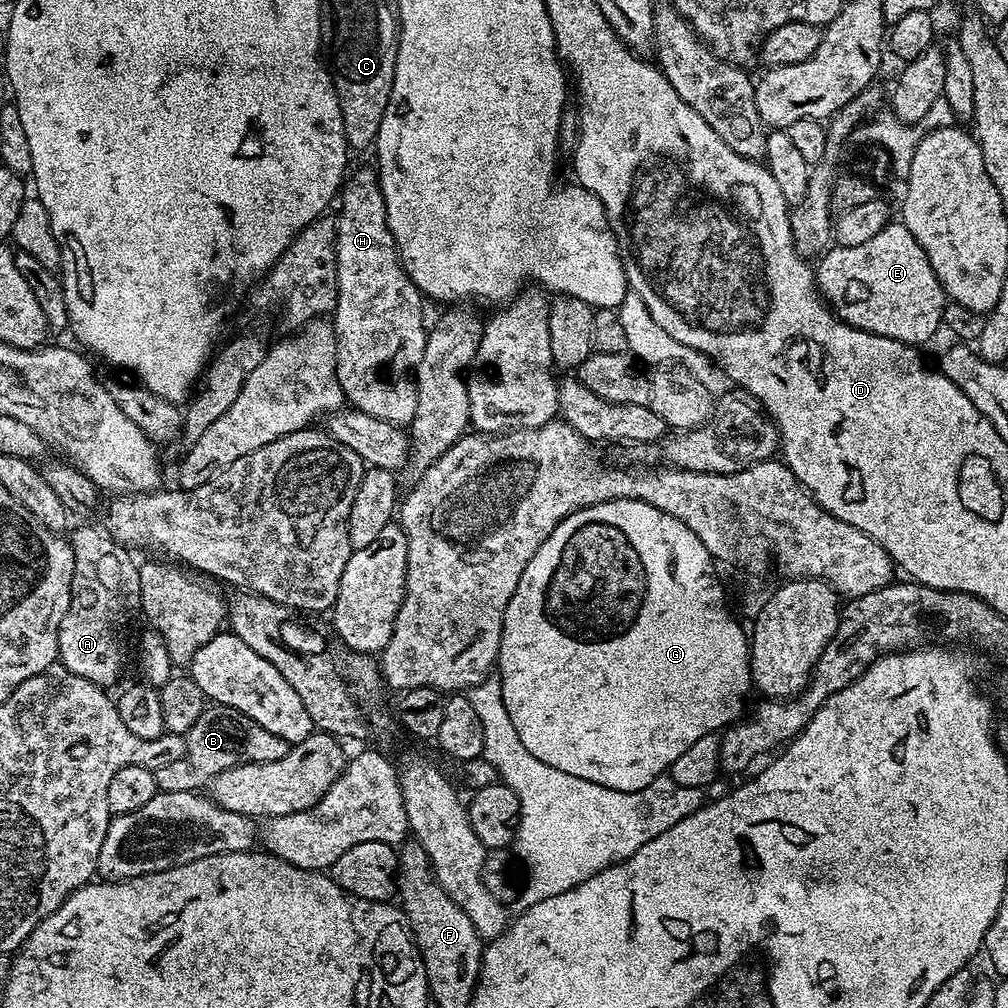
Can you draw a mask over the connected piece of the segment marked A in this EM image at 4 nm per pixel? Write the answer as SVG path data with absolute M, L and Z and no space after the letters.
M84 524L81 528L73 527L71 529L70 543L74 550L74 578L72 579L72 597L70 598L70 606L66 610L66 618L62 618L62 626L58 630L58 650L60 655L58 657L59 663L66 666L66 670L70 670L74 674L78 674L78 678L86 678L90 682L99 684L101 686L109 686L120 676L120 671L124 668L124 659L128 656L128 627L132 624L132 615L137 615L140 608L140 570L137 561L132 561L133 553L125 548L123 544L113 540L108 535L103 527L97 526L95 528L92 524Z

